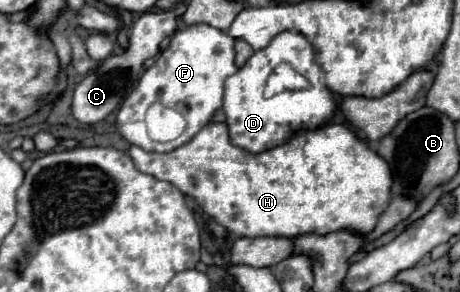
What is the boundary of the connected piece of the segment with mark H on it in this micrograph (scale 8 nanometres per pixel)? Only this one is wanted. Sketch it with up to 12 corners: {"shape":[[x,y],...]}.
{"shape":[[208,123],[142,173],[238,237],[366,233],[390,167],[344,125],[256,155]]}

